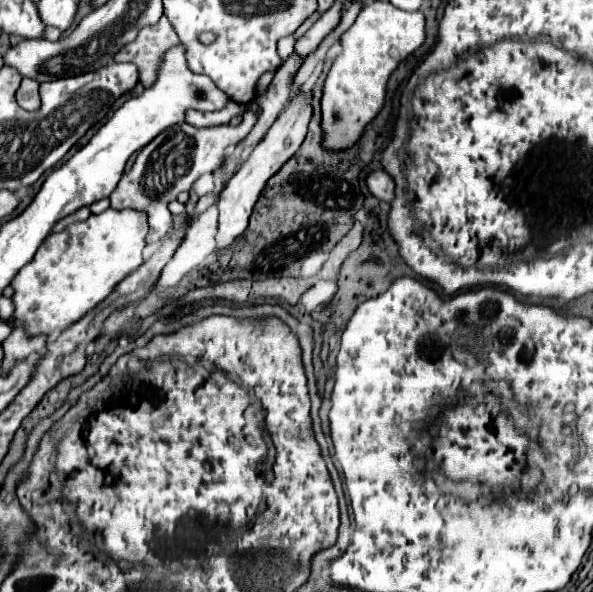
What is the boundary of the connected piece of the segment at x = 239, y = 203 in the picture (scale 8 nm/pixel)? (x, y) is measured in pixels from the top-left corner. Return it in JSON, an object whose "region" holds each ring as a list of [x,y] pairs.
{"region":[[[296,94],[296,96],[290,98],[288,106],[282,110],[282,114],[270,126],[266,136],[252,150],[250,158],[242,164],[242,168],[228,180],[228,184],[220,192],[220,198],[218,198],[220,216],[218,216],[216,250],[224,250],[230,244],[234,244],[234,240],[248,228],[248,220],[250,220],[252,208],[254,208],[256,200],[260,198],[260,192],[264,190],[268,178],[272,178],[284,166],[284,162],[288,162],[292,158],[292,154],[300,148],[300,144],[302,144],[302,140],[306,136],[306,128],[308,128],[310,116],[312,116],[312,108],[310,106],[306,106],[304,112],[300,112],[302,100],[304,100],[304,94]]]}

